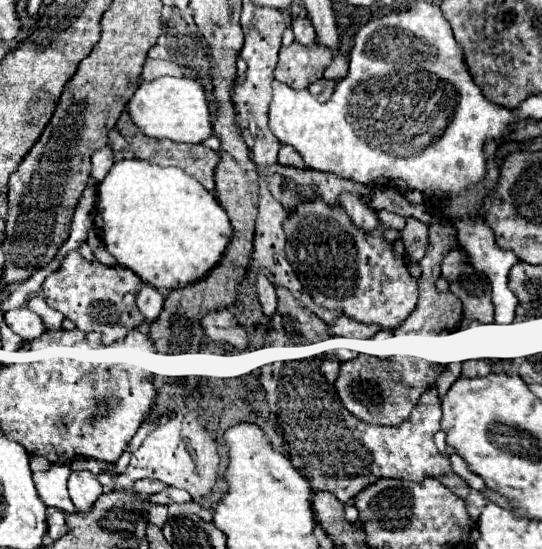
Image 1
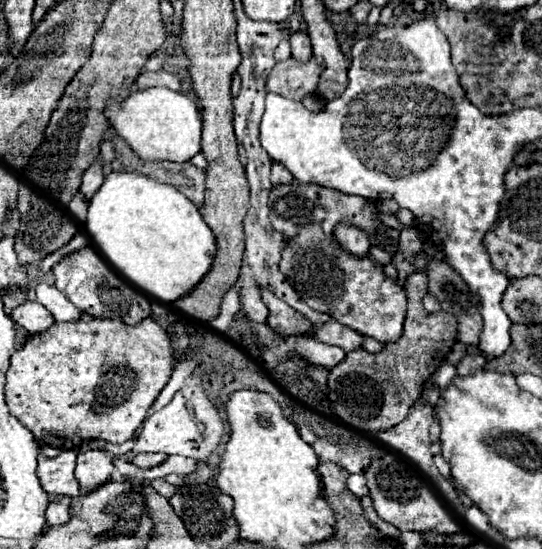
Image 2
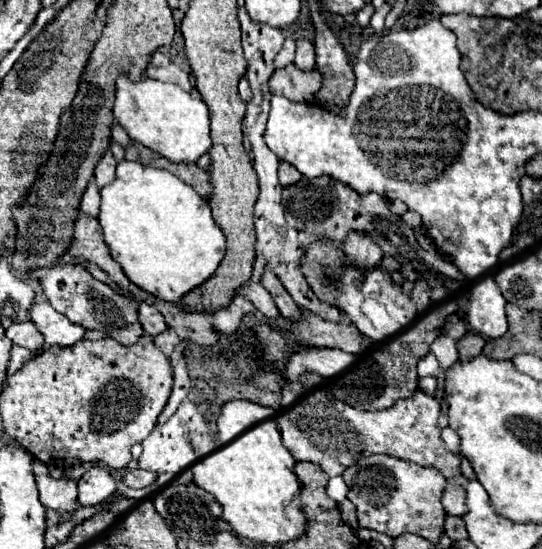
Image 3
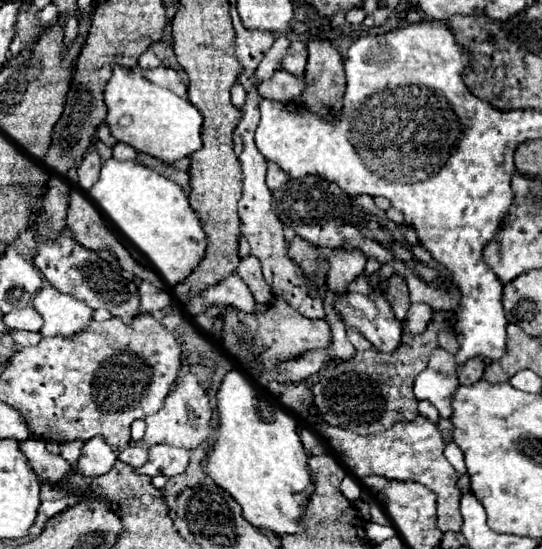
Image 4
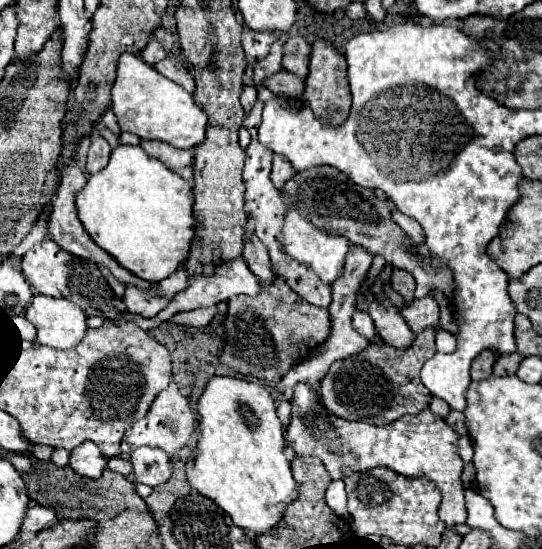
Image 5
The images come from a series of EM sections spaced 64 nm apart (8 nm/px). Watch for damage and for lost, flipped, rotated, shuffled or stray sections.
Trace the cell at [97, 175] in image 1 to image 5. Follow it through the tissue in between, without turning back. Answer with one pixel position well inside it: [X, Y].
[99, 154]

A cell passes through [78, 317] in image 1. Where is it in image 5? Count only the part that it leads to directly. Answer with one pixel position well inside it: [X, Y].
[55, 274]

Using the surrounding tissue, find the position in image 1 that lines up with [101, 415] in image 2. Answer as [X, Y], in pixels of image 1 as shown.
[92, 432]

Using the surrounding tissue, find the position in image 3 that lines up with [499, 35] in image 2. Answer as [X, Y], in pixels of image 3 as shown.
[505, 36]

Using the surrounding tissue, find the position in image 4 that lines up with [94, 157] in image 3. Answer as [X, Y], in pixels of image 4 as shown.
[80, 163]

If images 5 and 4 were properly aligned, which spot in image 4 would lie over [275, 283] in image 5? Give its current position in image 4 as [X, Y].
[266, 292]

